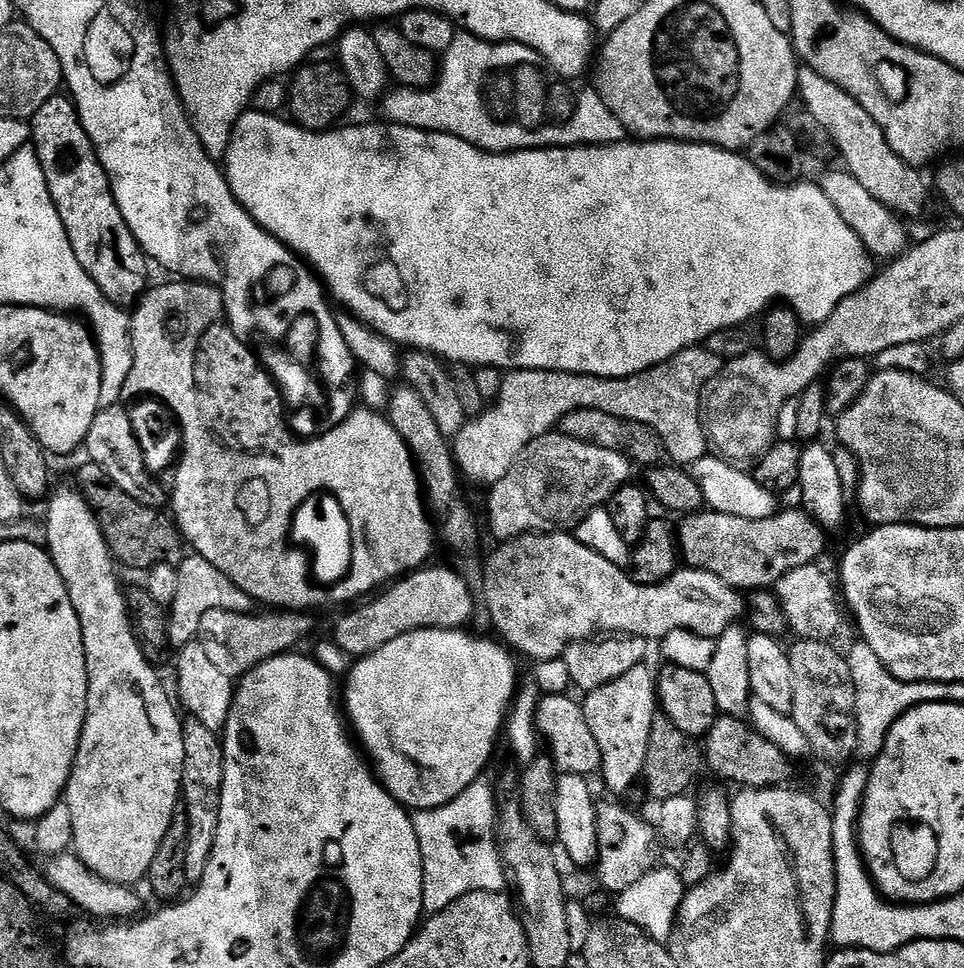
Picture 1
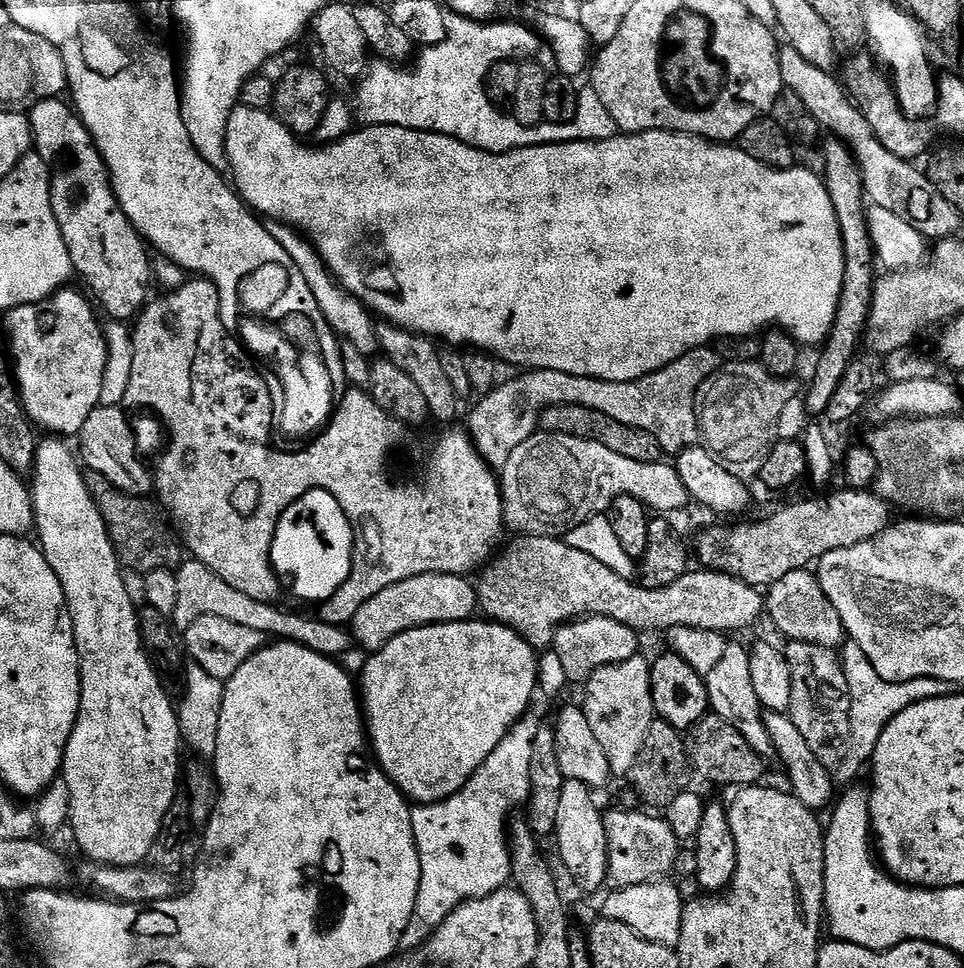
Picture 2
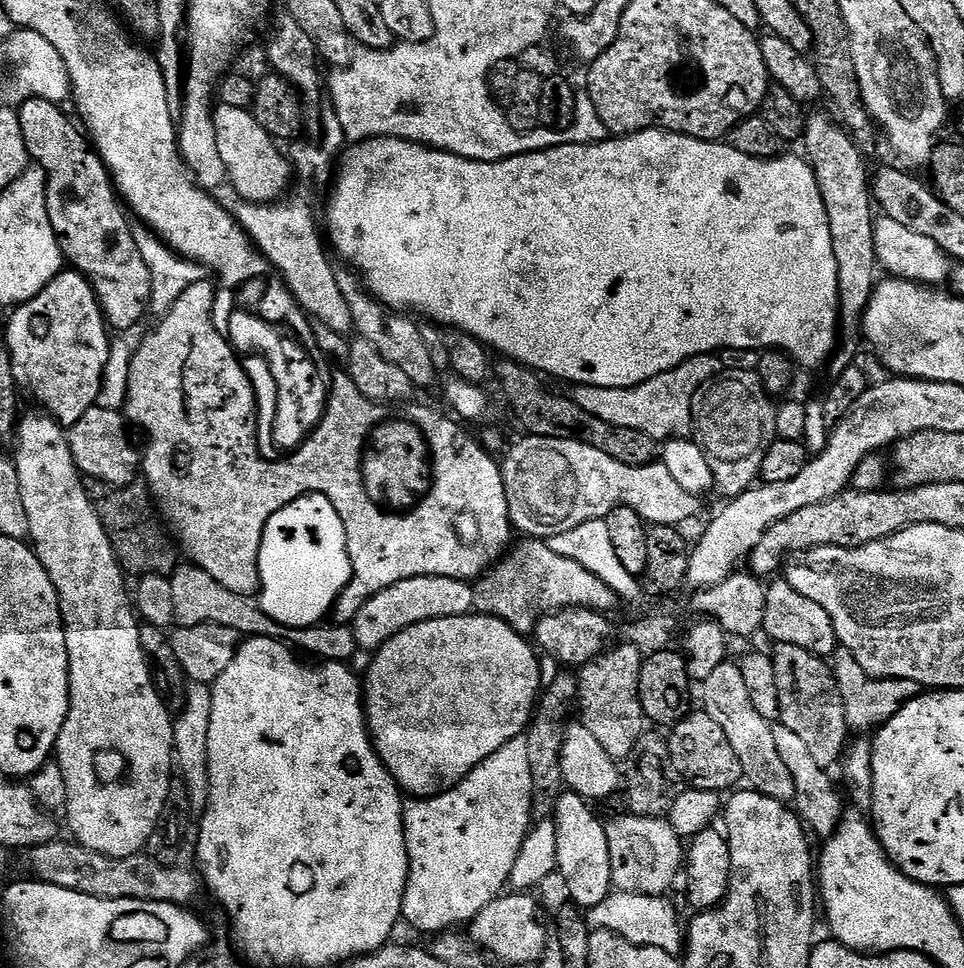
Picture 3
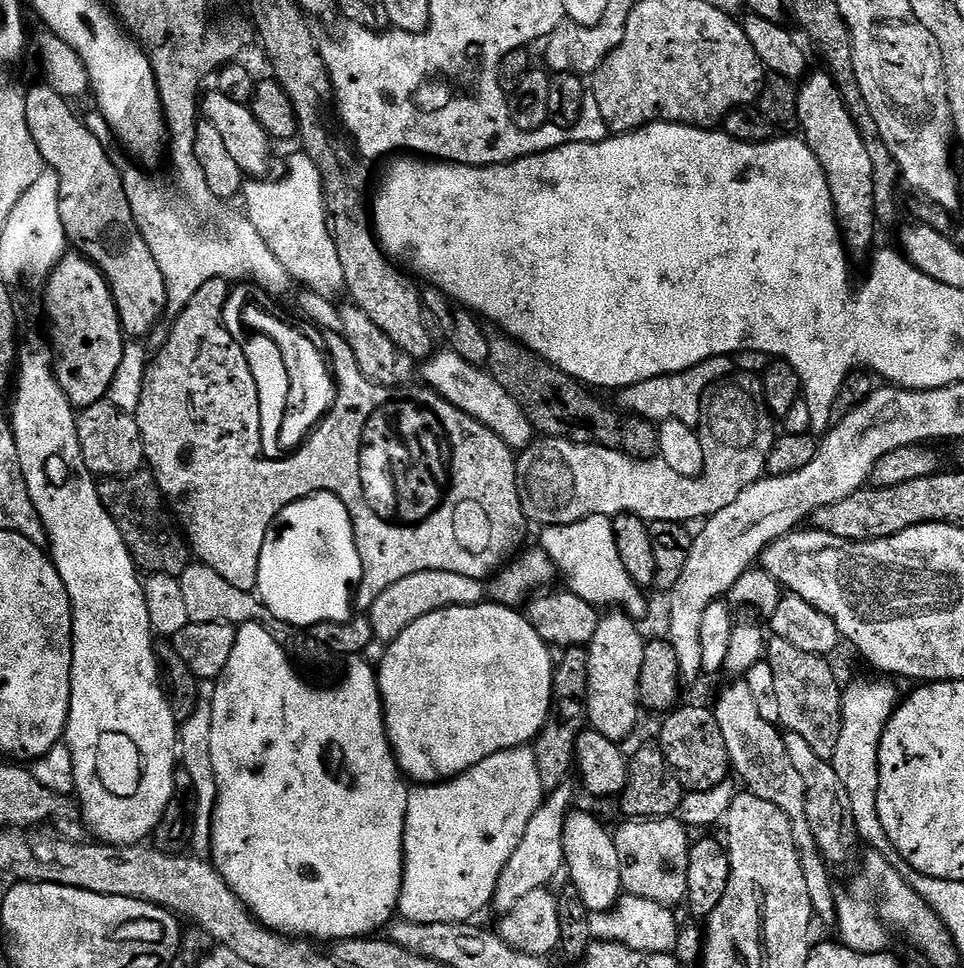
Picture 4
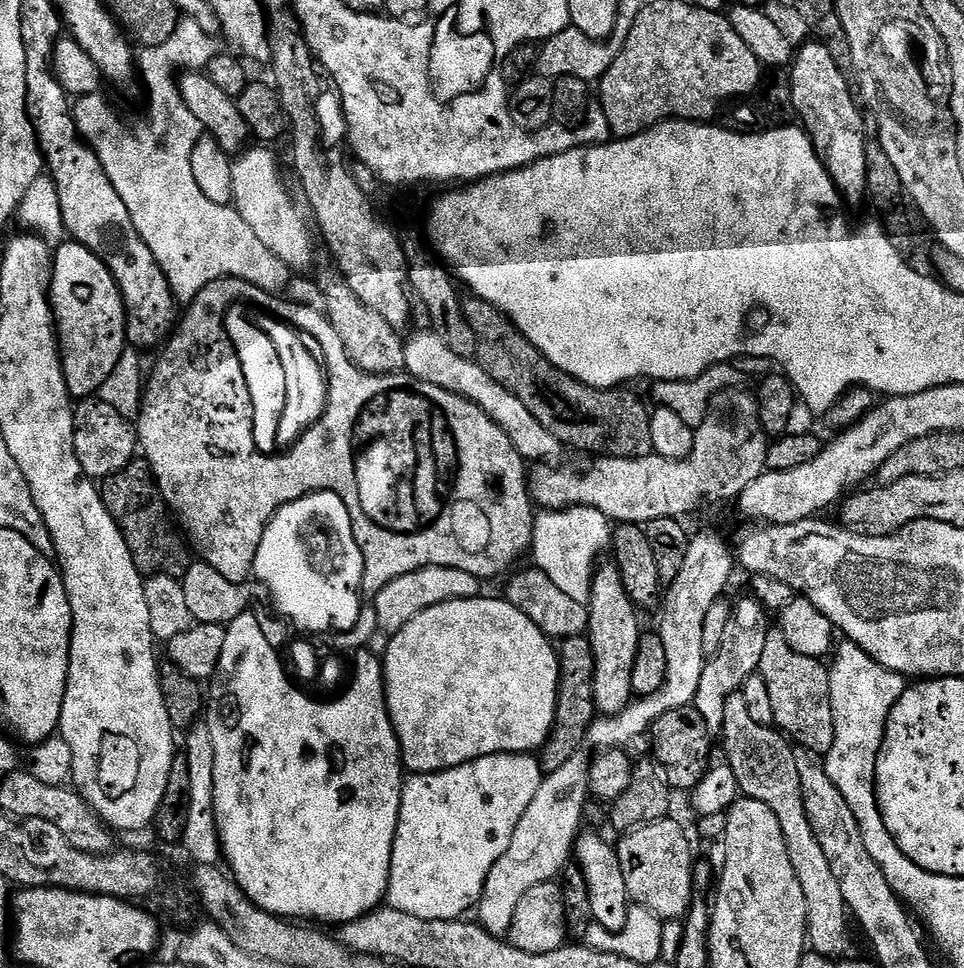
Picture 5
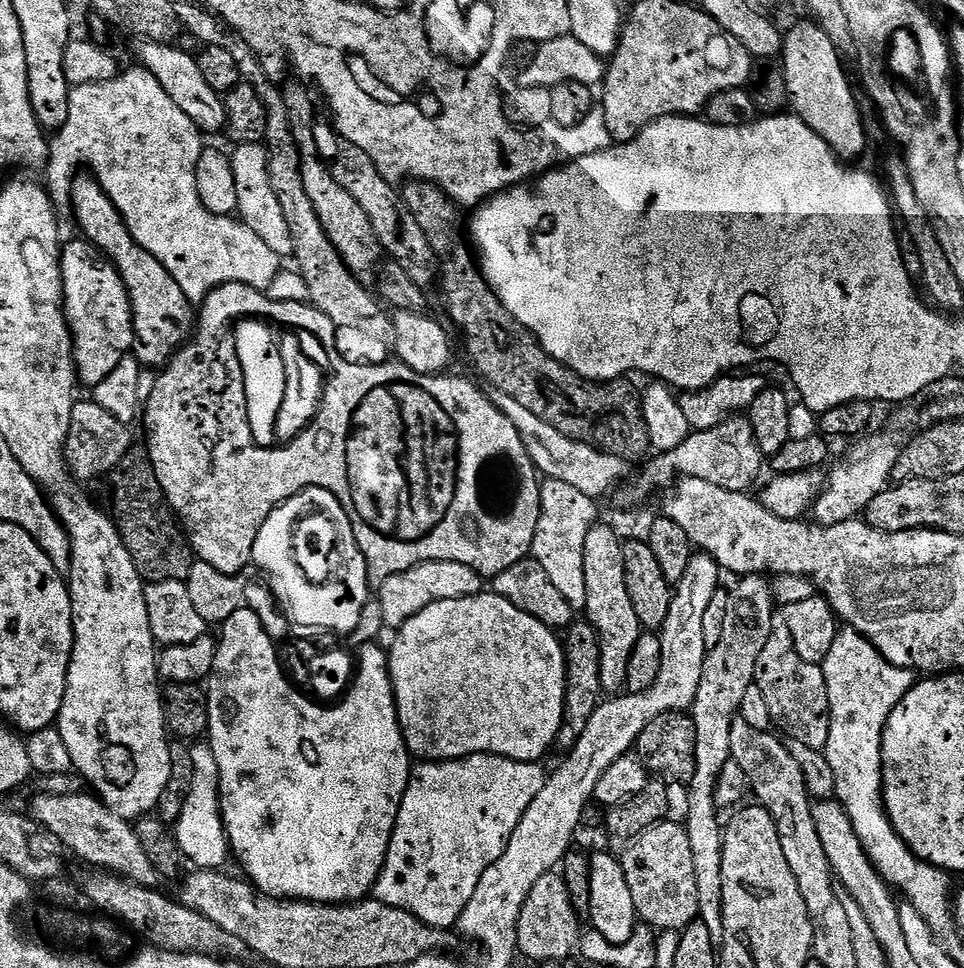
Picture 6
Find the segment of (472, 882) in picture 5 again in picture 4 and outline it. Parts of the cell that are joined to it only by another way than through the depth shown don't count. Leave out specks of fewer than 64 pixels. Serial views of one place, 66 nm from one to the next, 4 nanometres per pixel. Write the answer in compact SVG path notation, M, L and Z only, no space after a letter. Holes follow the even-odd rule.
M531 747L511 748L498 754L490 754L478 766L469 772L455 776L453 780L446 780L438 784L425 784L416 786L408 793L408 809L406 810L406 826L404 827L404 889L400 892L399 915L406 920L413 920L416 924L429 924L430 922L468 922L491 905L496 898L496 887L500 885L500 875L504 867L510 862L512 855L522 842L526 834L526 826L530 826L530 818L538 811L546 795L546 782L540 777L536 765L536 754Z

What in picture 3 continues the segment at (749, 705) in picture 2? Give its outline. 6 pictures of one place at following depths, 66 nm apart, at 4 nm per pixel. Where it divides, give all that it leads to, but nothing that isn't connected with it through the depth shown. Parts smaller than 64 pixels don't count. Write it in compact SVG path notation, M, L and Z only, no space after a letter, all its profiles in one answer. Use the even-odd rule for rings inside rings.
M734 660L723 662L707 680L706 688L713 705L710 706L722 719L727 730L727 740L744 766L747 783L750 782L749 785L764 796L785 802L793 801L797 797L796 783L790 768L786 766L782 754L778 751L775 725L754 704L743 667L737 661L734 663Z

